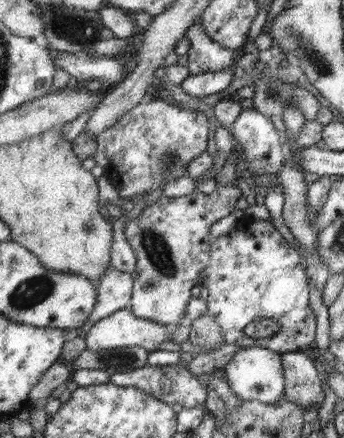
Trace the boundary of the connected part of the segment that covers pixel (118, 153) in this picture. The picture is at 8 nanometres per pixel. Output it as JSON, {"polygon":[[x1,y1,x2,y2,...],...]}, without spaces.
{"polygon":[[152,99,149,103,137,104,115,126,96,136,94,160,116,183,121,197,131,200,146,191,156,200,169,180,185,175,185,165,205,153,207,133,209,123,205,112]]}

